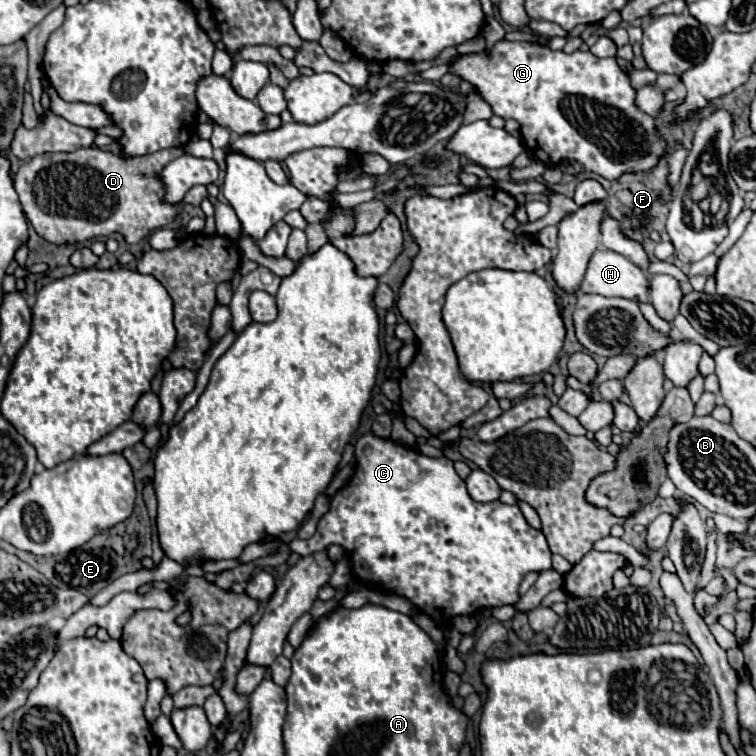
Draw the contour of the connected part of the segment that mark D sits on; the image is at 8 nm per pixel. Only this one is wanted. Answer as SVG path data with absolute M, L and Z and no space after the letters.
M96 146L80 148L70 154L38 154L24 162L14 178L14 188L20 196L20 204L24 208L26 218L32 222L34 230L48 242L64 244L64 242L82 242L96 236L108 236L112 232L120 232L126 242L138 244L152 230L168 226L180 212L182 204L166 206L162 202L162 184L154 178L158 170L162 170L168 162L182 156L182 148L158 150L154 154L142 158L124 158L110 152L104 152Z

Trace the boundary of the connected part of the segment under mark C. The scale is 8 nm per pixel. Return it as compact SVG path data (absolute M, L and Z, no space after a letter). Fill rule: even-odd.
M374 432L358 438L356 472L332 498L328 512L318 520L316 534L310 540L292 540L290 548L300 556L310 556L330 544L338 544L348 552L354 580L368 586L382 586L410 600L442 628L448 628L456 616L474 616L480 608L516 604L524 576L532 570L540 572L552 568L552 552L544 534L526 522L518 506L474 502L450 458L428 458L390 438L380 438Z

